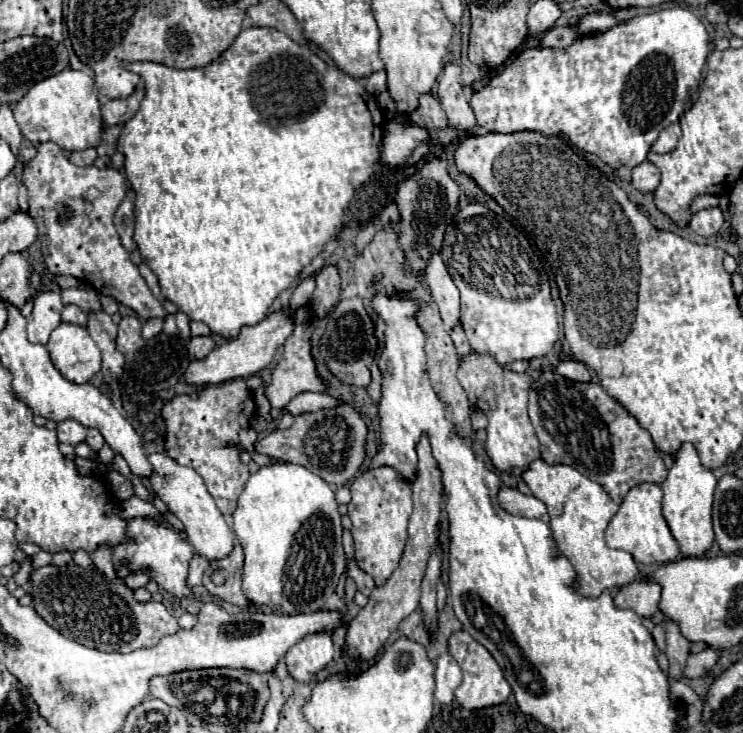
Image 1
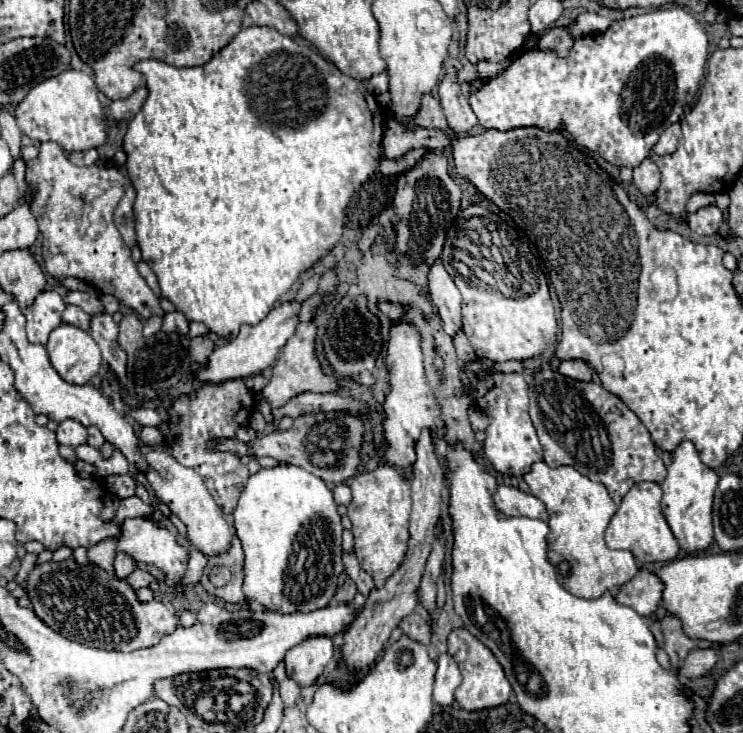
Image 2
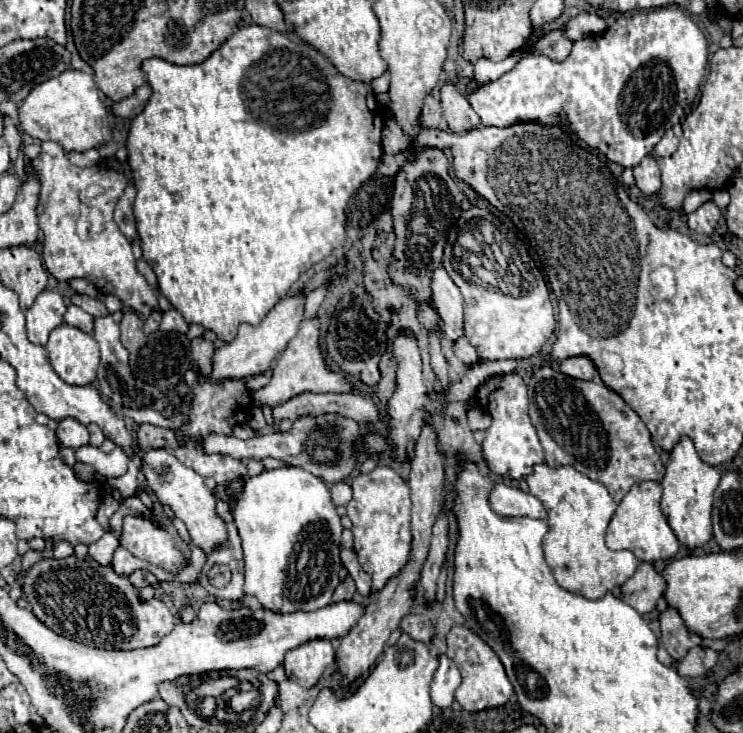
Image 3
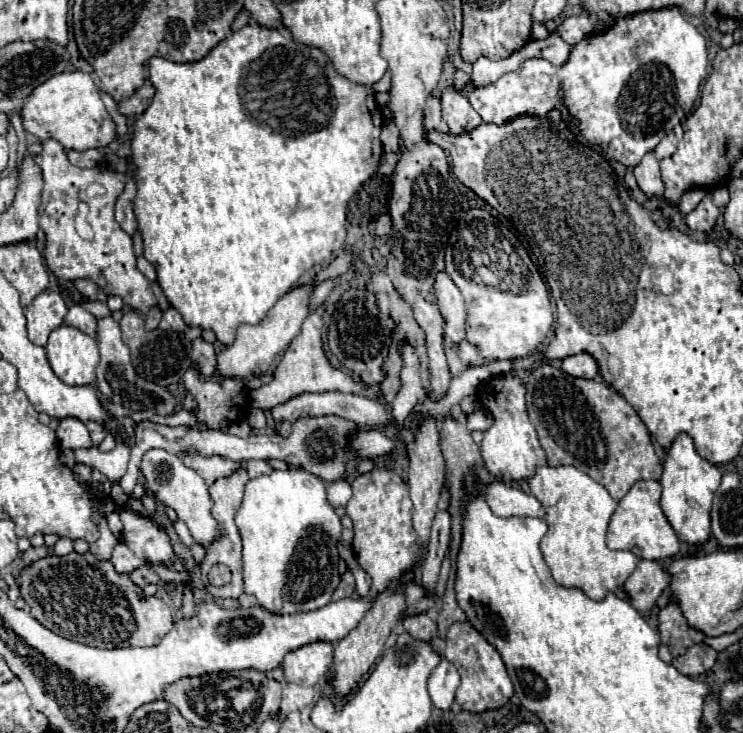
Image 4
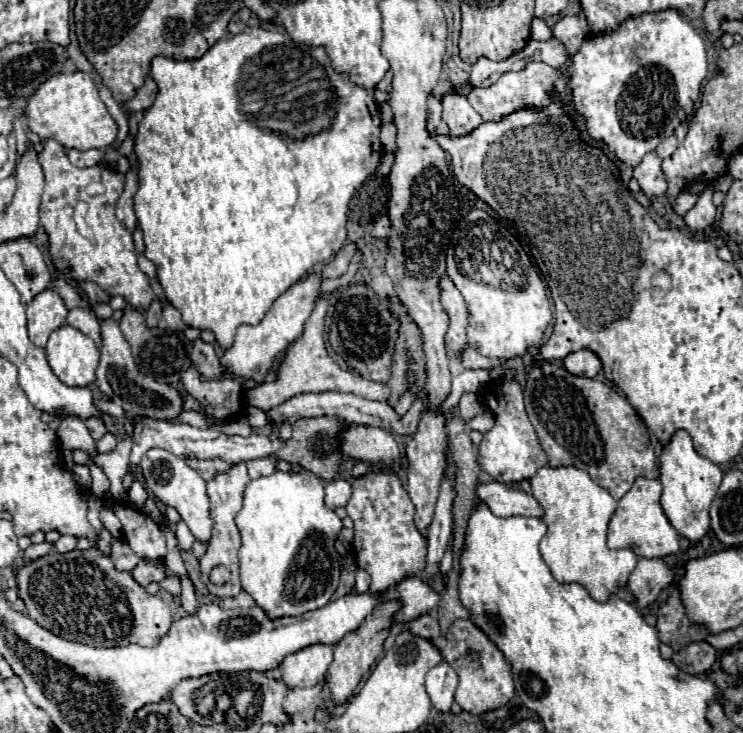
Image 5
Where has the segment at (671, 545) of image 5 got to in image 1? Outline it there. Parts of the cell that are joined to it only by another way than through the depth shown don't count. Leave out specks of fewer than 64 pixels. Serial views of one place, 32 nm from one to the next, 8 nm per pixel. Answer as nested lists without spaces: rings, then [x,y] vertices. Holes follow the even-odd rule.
[[[642,482],[624,496],[620,510],[606,528],[606,544],[630,552],[640,564],[666,564],[680,558],[678,544],[662,516],[662,488],[658,484]]]

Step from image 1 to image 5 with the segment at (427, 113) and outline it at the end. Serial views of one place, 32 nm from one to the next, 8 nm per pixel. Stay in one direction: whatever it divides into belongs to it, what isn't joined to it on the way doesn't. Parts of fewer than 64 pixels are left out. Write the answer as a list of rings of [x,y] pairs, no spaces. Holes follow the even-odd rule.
[[[428,98],[428,132],[430,134],[448,134],[448,126],[442,120],[442,104],[438,98]]]

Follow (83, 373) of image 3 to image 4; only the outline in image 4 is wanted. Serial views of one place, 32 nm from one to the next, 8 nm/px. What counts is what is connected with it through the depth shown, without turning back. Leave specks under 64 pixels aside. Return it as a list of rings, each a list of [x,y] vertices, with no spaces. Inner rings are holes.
[[[62,324],[56,328],[46,344],[48,362],[54,374],[70,386],[86,386],[96,380],[96,366],[100,360],[98,344],[78,328]]]

